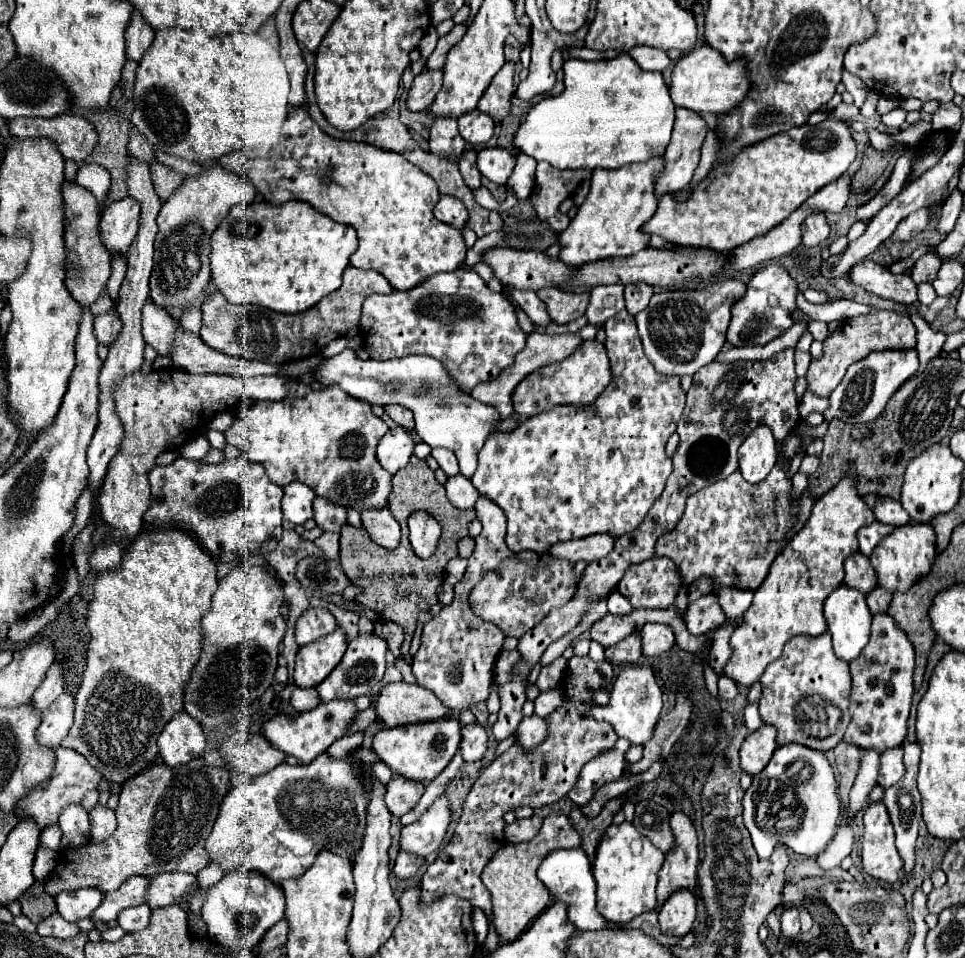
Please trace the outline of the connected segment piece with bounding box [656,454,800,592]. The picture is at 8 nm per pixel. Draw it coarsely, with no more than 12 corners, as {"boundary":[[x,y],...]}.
{"boundary":[[790,462],[688,498],[656,542],[682,584],[754,592],[798,522]]}

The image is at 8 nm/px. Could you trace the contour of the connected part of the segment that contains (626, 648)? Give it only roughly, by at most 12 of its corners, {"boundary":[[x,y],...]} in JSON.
{"boundary":[[638,634],[604,650],[610,664],[630,666],[642,656]]}

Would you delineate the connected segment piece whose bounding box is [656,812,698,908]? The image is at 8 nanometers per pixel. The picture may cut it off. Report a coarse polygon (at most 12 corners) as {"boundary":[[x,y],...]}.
{"boundary":[[684,812],[670,814],[674,848],[658,872],[668,892],[696,886],[698,837]]}

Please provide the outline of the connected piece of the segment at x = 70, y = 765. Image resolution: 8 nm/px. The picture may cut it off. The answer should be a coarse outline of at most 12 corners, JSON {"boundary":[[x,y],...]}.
{"boundary":[[56,748],[50,780],[20,804],[42,828],[98,788],[102,774]]}

